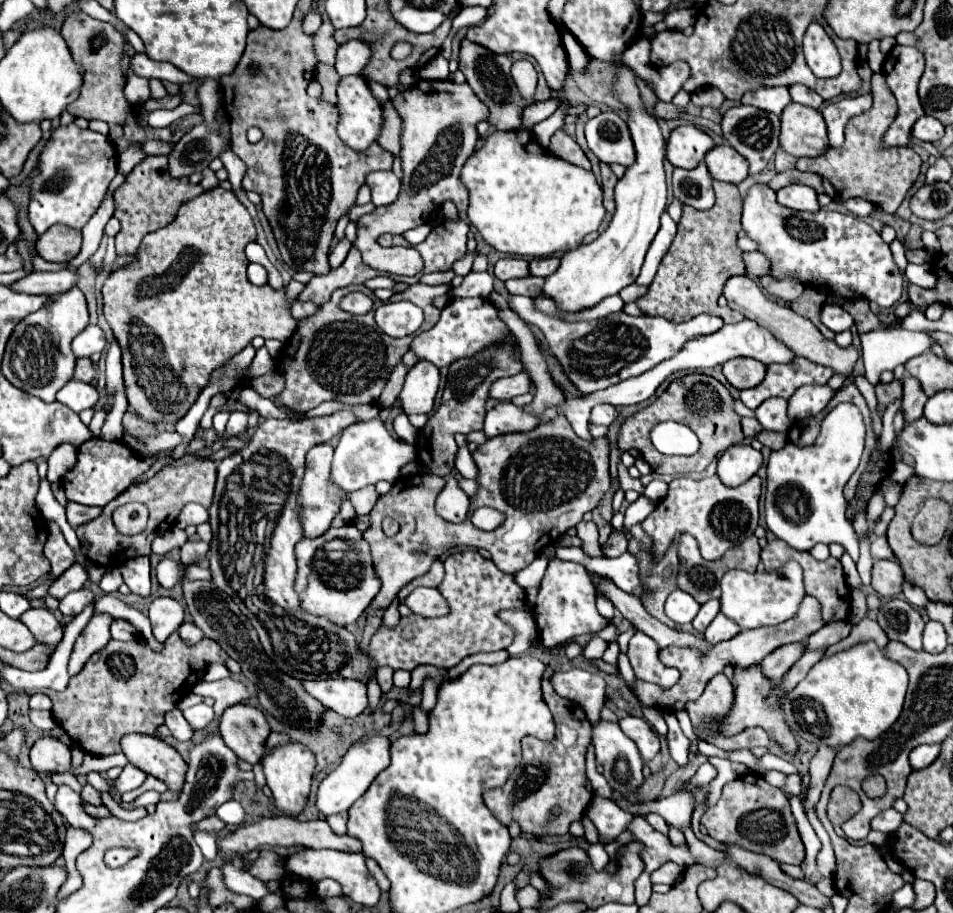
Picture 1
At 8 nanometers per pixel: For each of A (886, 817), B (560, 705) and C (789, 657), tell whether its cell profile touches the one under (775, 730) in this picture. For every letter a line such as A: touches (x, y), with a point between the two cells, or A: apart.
A: apart
B: apart
C: touches (767, 676)

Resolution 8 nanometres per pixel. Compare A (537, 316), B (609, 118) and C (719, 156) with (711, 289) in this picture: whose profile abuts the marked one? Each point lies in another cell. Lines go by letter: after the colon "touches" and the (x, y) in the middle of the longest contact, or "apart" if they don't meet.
A: touches (688, 319)
B: apart
C: touches (724, 181)

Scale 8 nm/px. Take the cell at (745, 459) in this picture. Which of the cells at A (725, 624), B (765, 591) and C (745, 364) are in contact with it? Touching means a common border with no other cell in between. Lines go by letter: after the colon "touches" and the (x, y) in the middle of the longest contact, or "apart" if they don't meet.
A: apart
B: apart
C: apart

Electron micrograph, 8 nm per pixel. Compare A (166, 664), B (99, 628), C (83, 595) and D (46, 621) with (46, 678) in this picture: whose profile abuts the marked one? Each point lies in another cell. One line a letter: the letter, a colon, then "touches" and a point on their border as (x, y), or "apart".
A: touches (59, 690)
B: touches (75, 642)
C: touches (84, 607)
D: touches (62, 636)

